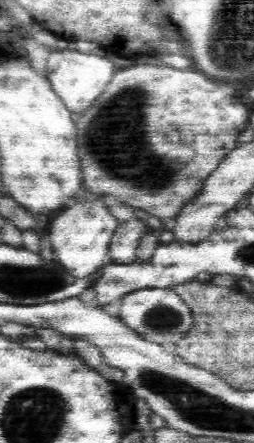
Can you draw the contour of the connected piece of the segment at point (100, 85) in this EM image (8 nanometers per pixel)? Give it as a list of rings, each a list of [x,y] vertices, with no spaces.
[[[63,49],[52,51],[42,71],[51,82],[52,88],[62,99],[70,112],[80,114],[90,108],[93,102],[104,92],[110,84],[112,75],[115,73],[114,65],[110,58],[97,54],[89,54],[78,50]]]

